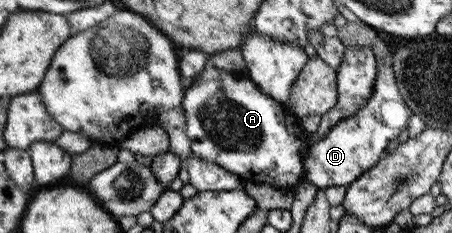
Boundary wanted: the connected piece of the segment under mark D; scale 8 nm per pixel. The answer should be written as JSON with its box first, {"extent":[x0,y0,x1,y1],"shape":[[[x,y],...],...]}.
{"extent":[302,54,411,188],"shape":[[[387,54],[384,59],[376,59],[376,76],[371,93],[368,95],[364,106],[361,106],[357,112],[344,117],[333,124],[326,134],[319,139],[311,139],[305,156],[302,159],[302,168],[304,178],[310,181],[315,187],[324,188],[327,186],[346,186],[357,177],[368,171],[368,169],[377,163],[384,154],[385,147],[389,145],[389,141],[393,141],[401,131],[407,128],[407,119],[411,112],[403,103],[403,99],[399,95],[395,76],[390,66],[390,54]]]}

